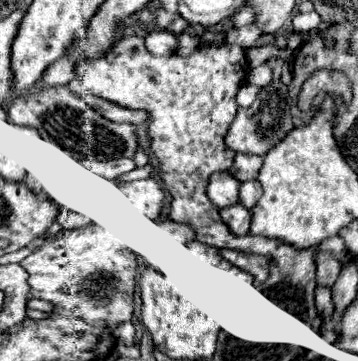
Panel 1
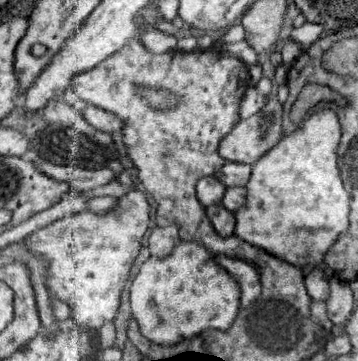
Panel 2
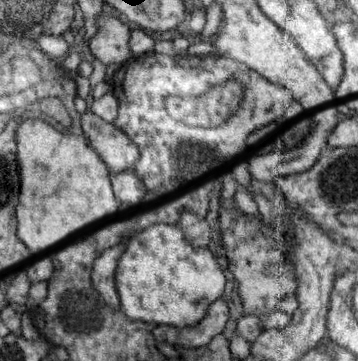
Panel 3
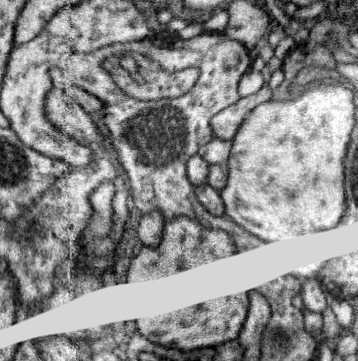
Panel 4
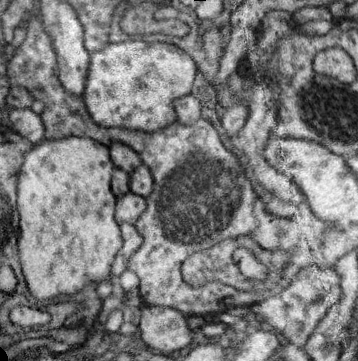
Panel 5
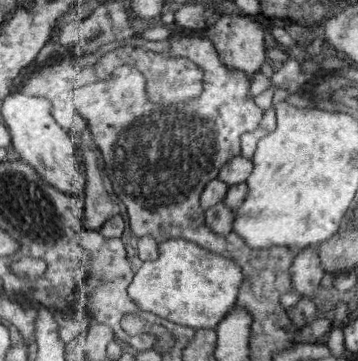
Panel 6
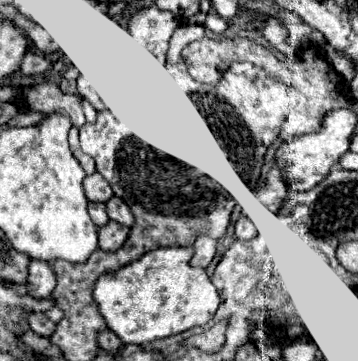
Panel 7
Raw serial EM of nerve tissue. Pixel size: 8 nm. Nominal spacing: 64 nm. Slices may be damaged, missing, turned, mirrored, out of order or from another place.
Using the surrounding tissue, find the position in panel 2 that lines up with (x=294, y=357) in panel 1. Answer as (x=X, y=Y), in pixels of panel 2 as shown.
(x=308, y=351)

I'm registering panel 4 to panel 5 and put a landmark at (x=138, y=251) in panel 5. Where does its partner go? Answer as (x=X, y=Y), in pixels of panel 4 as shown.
(x=226, y=108)

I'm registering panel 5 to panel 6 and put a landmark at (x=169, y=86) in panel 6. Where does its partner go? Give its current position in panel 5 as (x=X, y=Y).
(x=212, y=264)

